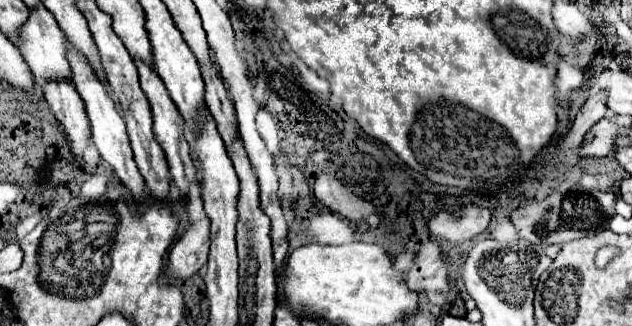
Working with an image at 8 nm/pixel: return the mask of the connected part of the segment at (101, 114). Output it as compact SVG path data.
M70 43L68 45L68 51L66 51L66 57L68 57L68 63L72 67L72 81L86 105L86 113L88 113L88 119L90 119L90 125L92 125L92 139L102 155L102 159L114 169L114 173L120 177L120 181L132 191L134 199L144 199L146 195L146 185L144 185L144 179L142 175L138 173L138 167L132 159L132 149L130 149L130 143L128 143L128 133L126 133L126 125L124 125L124 119L120 117L118 109L116 109L116 103L114 99L110 97L106 85L100 81L100 77L94 73L92 65L88 63L88 59L84 59L84 55L74 49Z

